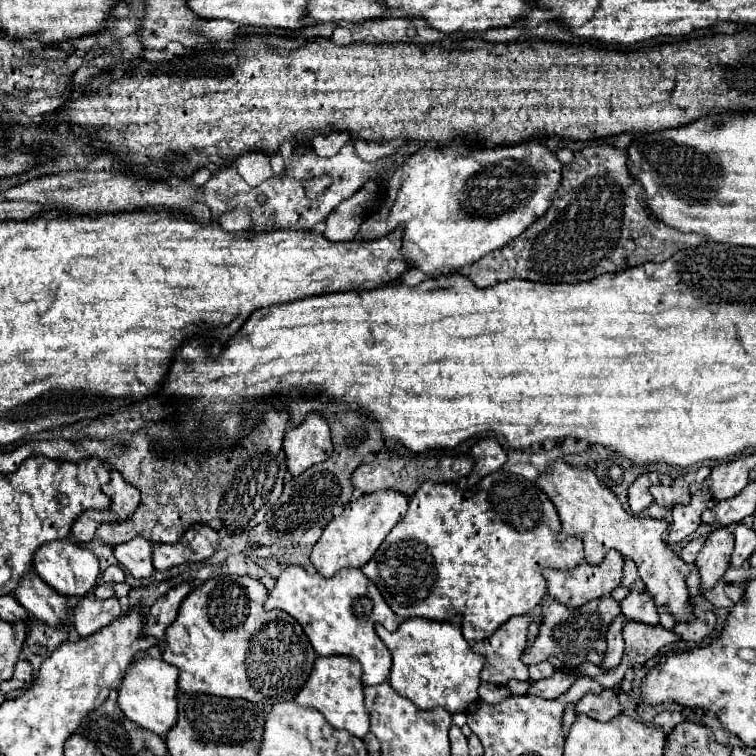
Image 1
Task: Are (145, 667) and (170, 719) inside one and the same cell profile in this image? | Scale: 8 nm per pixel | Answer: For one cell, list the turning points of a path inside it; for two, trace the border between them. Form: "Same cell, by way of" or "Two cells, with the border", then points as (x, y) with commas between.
Same cell, by way of (161, 684), (163, 705)

